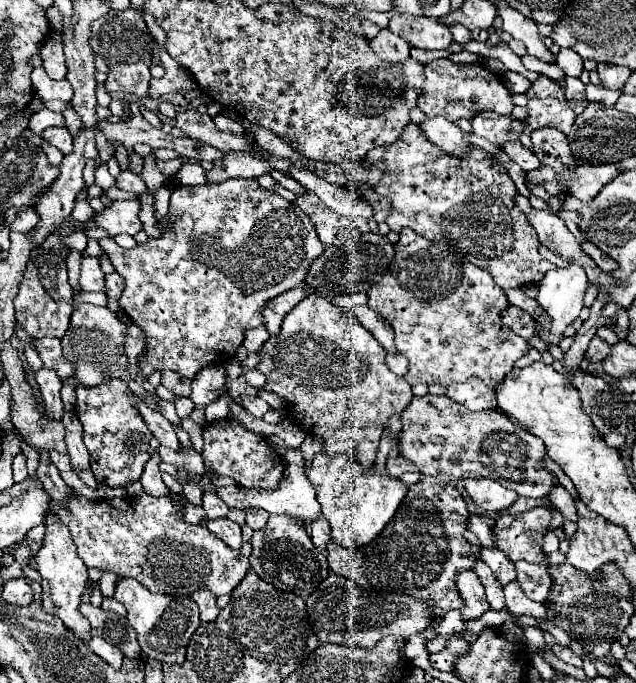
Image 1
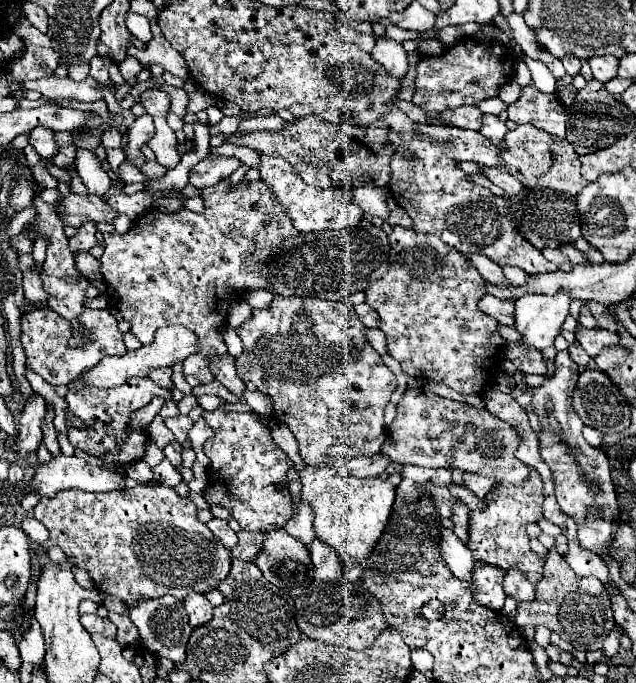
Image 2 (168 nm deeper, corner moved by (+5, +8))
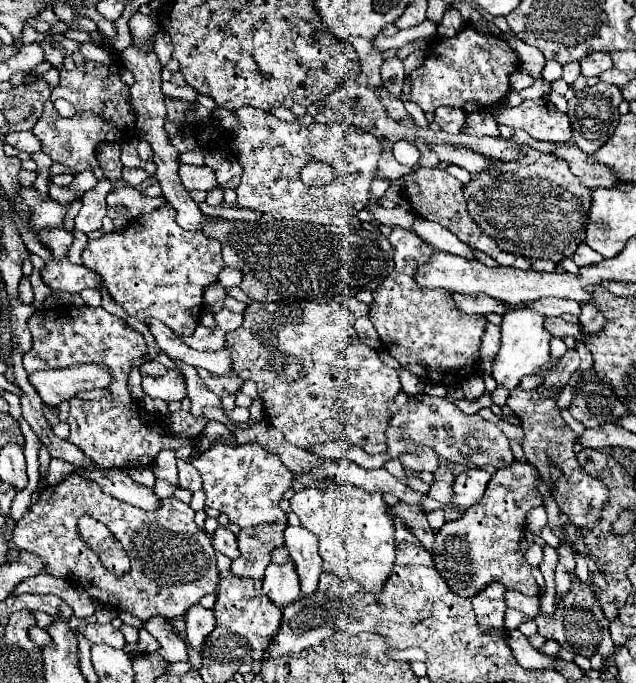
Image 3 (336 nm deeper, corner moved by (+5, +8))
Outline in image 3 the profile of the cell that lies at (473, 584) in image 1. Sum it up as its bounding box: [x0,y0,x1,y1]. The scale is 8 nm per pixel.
[390,502,436,550]

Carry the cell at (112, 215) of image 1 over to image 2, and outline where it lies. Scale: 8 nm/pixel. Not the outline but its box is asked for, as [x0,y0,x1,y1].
[54,194,116,228]

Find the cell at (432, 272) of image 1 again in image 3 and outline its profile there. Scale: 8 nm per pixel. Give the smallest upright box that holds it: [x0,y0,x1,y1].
[370,226,488,386]

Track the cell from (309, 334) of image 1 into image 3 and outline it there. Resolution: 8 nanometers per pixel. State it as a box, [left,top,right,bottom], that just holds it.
[226,300,400,454]

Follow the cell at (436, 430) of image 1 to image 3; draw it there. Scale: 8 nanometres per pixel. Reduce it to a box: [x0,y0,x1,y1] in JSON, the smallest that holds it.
[346,394,514,470]

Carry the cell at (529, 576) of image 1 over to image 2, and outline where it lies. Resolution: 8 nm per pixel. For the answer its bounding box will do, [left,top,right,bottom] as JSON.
[502,570,534,602]

